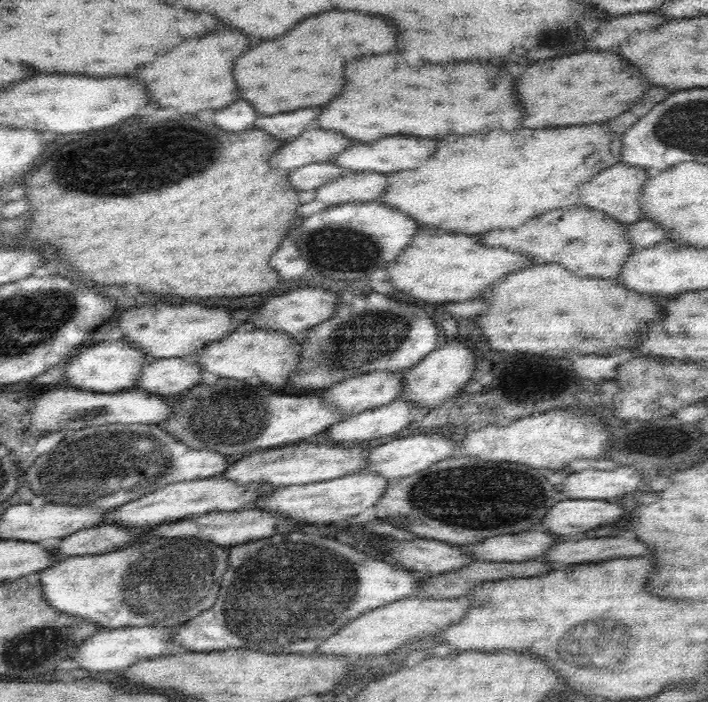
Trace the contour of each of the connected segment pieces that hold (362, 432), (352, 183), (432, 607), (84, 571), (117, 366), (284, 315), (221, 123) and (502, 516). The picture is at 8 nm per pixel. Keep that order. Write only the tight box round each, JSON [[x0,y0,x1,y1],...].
[[318,399,432,446],[315,172,388,204],[314,597,470,657],[36,537,231,629],[64,340,154,394],[243,288,344,335],[210,100,260,132],[374,456,563,545]]

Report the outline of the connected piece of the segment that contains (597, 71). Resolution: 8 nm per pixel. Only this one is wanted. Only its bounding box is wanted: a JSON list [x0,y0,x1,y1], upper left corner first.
[516,52,650,128]

